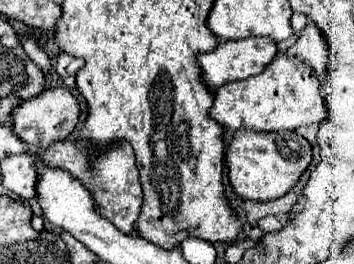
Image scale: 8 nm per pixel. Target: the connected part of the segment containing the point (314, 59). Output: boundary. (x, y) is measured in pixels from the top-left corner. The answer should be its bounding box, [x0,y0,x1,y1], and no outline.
[287,24,327,78]

